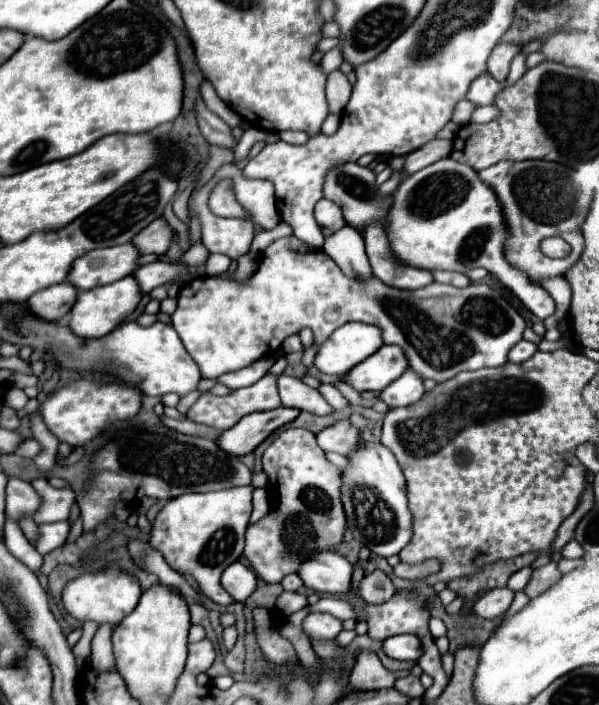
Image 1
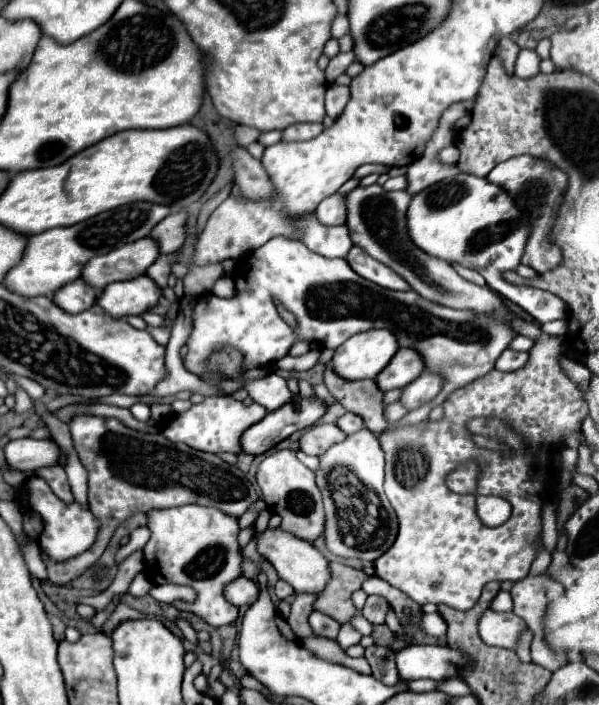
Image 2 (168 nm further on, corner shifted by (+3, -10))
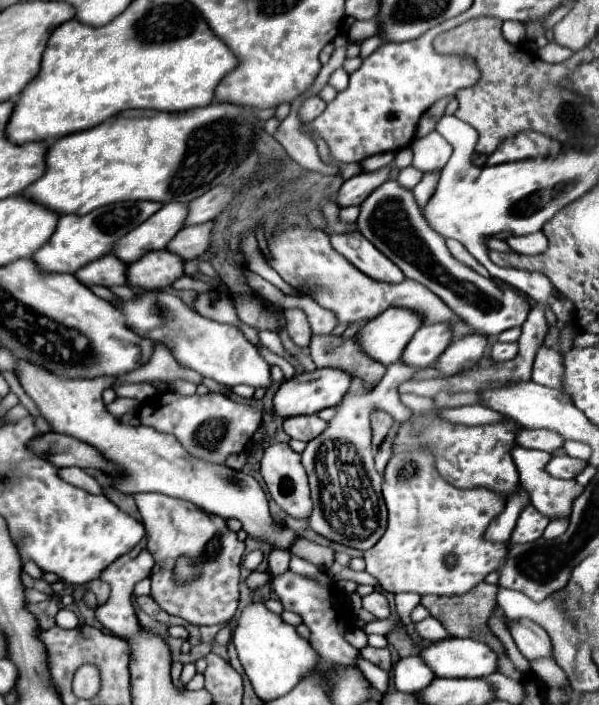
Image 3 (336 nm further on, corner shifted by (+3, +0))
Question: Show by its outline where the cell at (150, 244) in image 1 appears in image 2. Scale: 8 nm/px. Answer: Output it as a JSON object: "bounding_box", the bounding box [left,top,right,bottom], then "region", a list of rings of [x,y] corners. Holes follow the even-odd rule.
{"bounding_box":[150,212,188,254],"region":[[[176,212],[166,216],[160,224],[154,226],[150,232],[152,238],[158,238],[160,244],[160,254],[170,254],[180,250],[180,246],[186,240],[186,222],[188,222],[188,212]]]}

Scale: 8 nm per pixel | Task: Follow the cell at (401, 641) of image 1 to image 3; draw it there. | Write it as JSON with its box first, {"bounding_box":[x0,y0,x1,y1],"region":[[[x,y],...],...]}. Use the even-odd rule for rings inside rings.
{"bounding_box":[418,638,496,678],"region":[[[444,638],[420,648],[418,656],[438,678],[480,678],[496,672],[494,652],[472,638]]]}

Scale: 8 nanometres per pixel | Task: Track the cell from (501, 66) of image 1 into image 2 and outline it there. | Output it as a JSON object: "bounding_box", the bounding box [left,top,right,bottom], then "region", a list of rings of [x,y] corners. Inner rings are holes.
{"bounding_box":[498,36,520,74],"region":[[[510,36],[500,38],[500,42],[498,42],[498,56],[502,58],[504,68],[506,68],[508,74],[514,72],[514,62],[516,62],[518,52],[520,52],[520,48],[518,48],[518,44]]]}

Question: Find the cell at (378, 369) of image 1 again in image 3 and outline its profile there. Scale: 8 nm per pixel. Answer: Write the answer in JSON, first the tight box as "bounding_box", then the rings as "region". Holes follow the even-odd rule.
{"bounding_box":[400,324,450,368],"region":[[[432,324],[430,328],[420,328],[412,340],[406,344],[400,360],[408,366],[426,368],[436,362],[436,358],[450,344],[450,328],[446,324]]]}

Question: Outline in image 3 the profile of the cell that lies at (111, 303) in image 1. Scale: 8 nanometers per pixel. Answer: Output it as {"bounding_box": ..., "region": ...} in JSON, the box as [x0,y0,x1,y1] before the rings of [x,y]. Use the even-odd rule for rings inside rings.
{"bounding_box":[126,250,184,290],"region":[[[158,250],[142,256],[138,262],[130,264],[126,270],[126,284],[138,290],[164,290],[182,276],[184,262],[172,252]]]}

